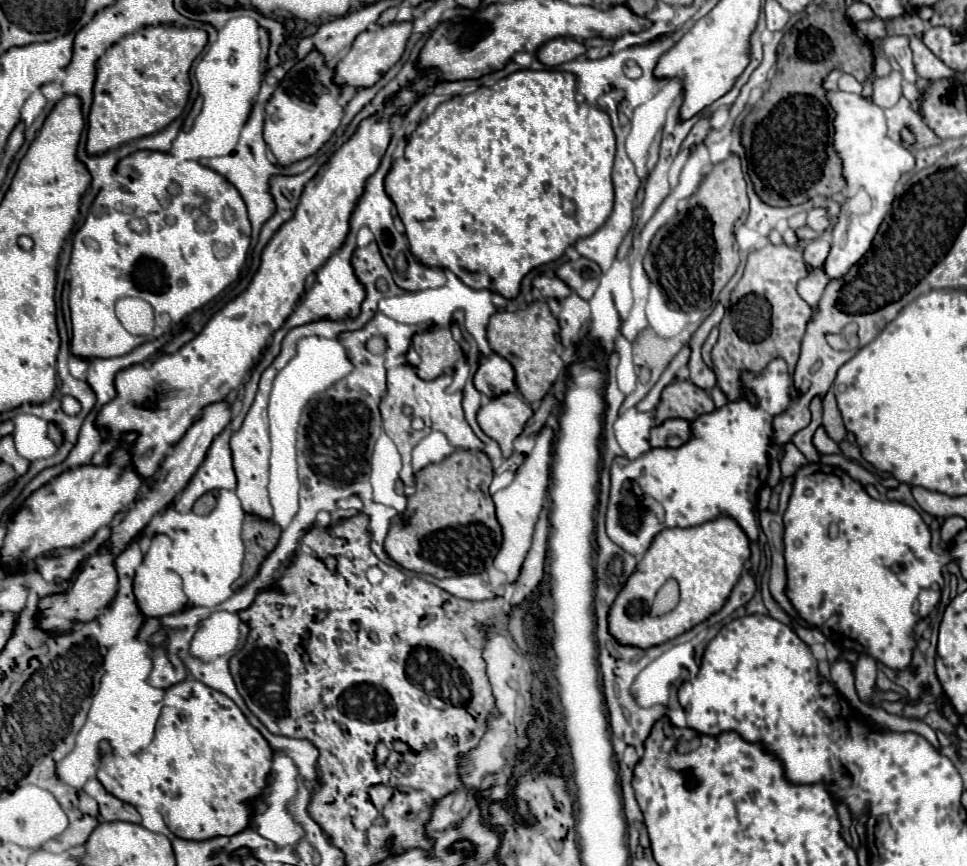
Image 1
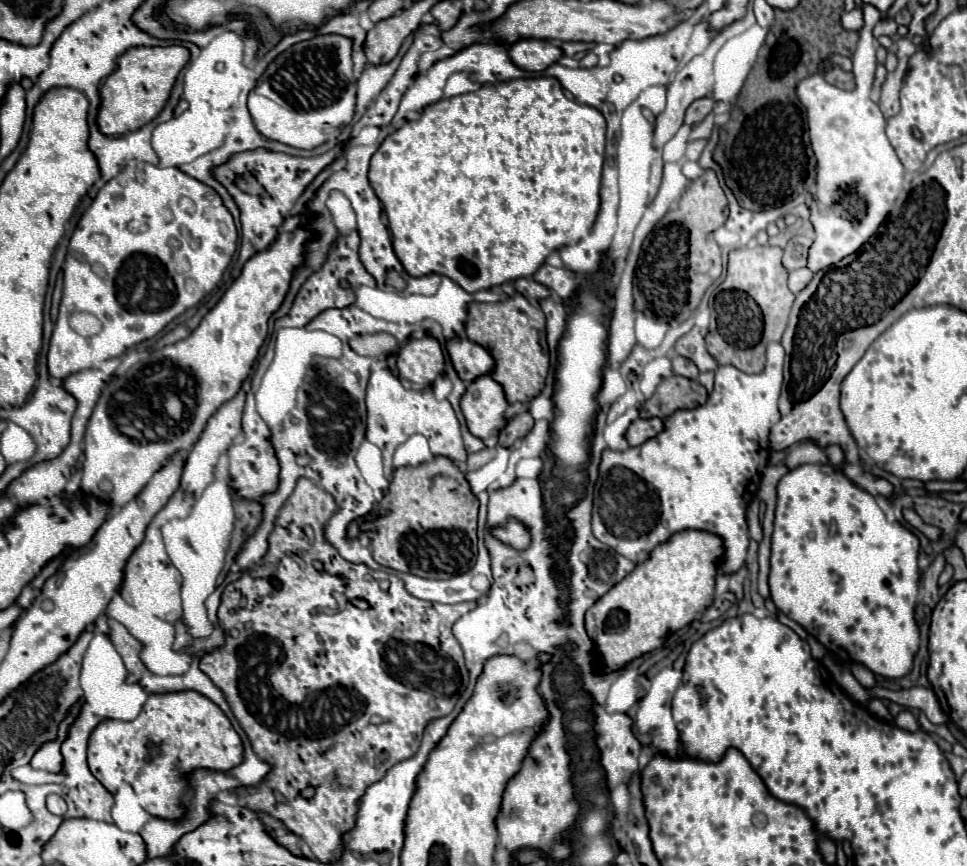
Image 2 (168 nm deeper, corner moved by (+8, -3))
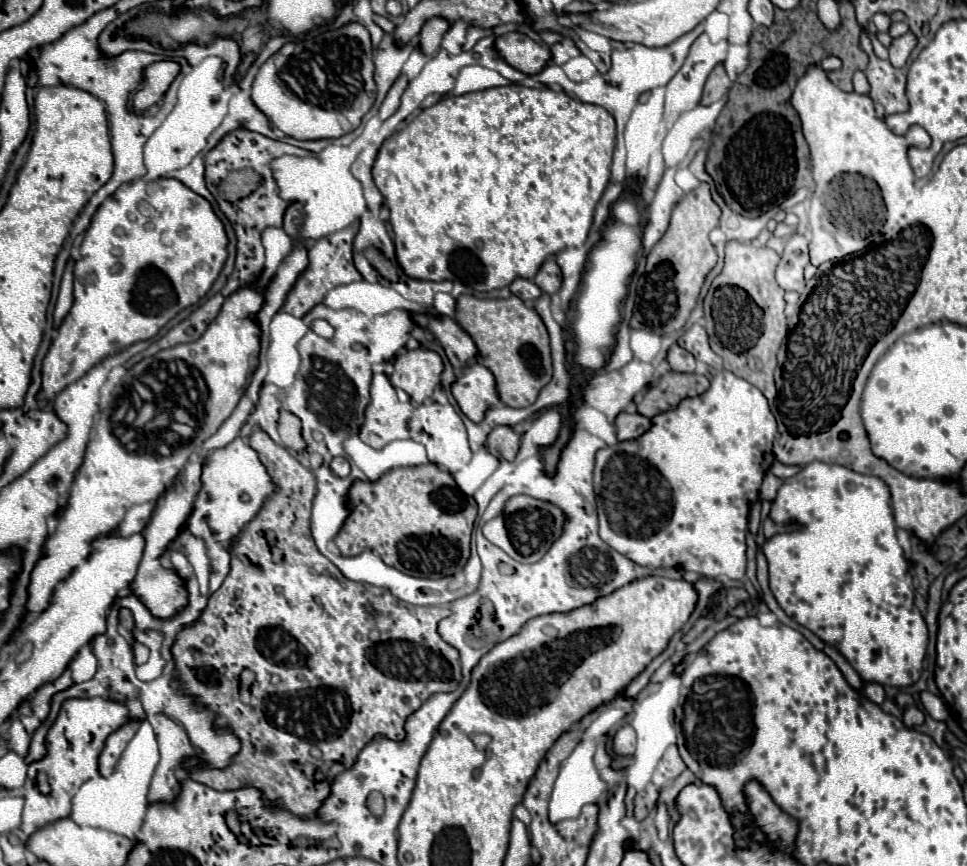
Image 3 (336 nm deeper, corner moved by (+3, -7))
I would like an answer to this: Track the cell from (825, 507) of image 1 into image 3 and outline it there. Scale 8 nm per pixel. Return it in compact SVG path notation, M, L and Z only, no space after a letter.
M811 462L793 478L783 480L771 502L769 518L775 524L789 520L803 524L801 530L775 534L763 544L763 554L769 564L769 586L785 614L809 628L823 642L835 646L865 684L875 682L897 688L915 684L923 668L927 626L915 606L913 578L909 574L911 564L903 558L903 550L897 542L889 486L877 476L857 474L847 466Z

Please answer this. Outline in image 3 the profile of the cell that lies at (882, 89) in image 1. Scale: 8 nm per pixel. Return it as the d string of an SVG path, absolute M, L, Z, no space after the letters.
M911 32L903 34L901 38L895 38L891 42L891 46L889 46L889 60L891 60L891 64L895 68L903 68L907 58L909 58L909 54L911 54L911 50L915 48L915 44L917 44L917 40L915 40L915 36Z

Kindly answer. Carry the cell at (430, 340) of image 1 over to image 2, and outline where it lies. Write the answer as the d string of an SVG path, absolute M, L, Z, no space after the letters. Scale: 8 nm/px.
M432 336L420 340L408 340L404 350L398 352L400 378L414 384L432 384L434 378L444 370L444 354L440 342Z

